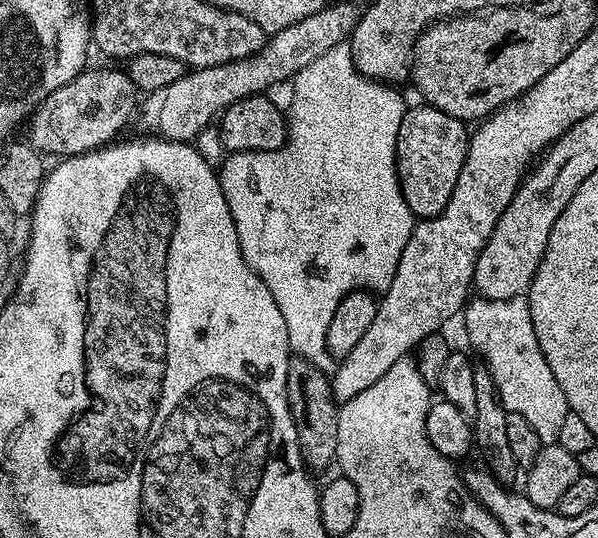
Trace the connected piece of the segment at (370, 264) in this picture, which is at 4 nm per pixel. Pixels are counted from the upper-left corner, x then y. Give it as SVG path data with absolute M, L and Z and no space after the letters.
M339 46L326 50L324 54L320 54L320 58L316 58L312 62L308 62L308 66L304 66L304 70L295 72L292 77L292 85L294 89L290 92L290 112L288 108L288 119L286 121L286 134L287 141L281 148L273 148L270 152L231 152L223 159L220 165L220 171L218 172L218 181L220 186L224 190L224 198L228 202L228 210L232 212L232 218L236 222L236 238L240 242L240 250L244 254L244 258L248 262L248 266L252 266L252 270L257 274L259 278L264 282L264 286L268 286L268 290L272 292L272 298L276 300L276 306L280 306L280 314L284 314L284 326L288 330L288 342L290 343L290 351L295 356L303 356L308 362L317 364L319 366L325 365L325 360L328 360L328 353L326 351L326 335L328 334L328 322L330 321L330 313L336 310L336 306L339 304L349 292L358 290L365 290L371 294L381 294L385 292L386 287L392 282L392 278L396 274L396 266L400 262L400 254L404 254L404 246L408 246L408 238L412 234L414 229L416 218L412 214L412 210L408 210L408 202L404 202L404 194L400 190L398 185L398 160L396 159L396 142L398 141L398 135L400 134L400 122L401 118L374 118L370 120L368 124L334 124L334 84L350 70L350 67L354 65L354 59L349 49L344 46Z

